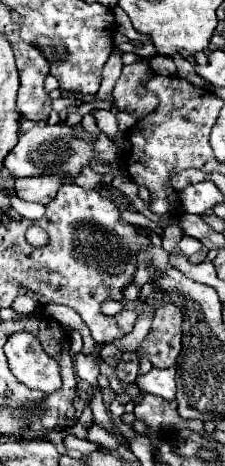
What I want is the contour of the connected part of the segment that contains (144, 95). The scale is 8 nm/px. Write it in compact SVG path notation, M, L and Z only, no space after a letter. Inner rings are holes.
M125 65L113 89L113 99L115 99L117 109L129 111L137 119L155 111L159 101L155 93L145 89L145 81L151 79L153 75L155 73L149 69L149 65Z

